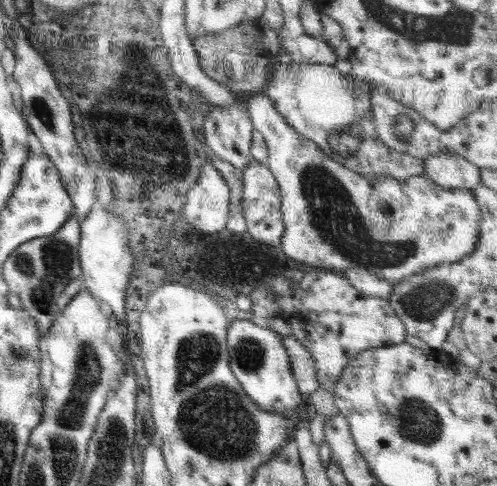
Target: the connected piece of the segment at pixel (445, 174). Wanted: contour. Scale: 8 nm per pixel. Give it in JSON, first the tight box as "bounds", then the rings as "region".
{"bounds":[423,152,481,189],"region":[[[439,152],[423,159],[423,174],[439,187],[473,189],[481,183],[481,168],[453,152]]]}

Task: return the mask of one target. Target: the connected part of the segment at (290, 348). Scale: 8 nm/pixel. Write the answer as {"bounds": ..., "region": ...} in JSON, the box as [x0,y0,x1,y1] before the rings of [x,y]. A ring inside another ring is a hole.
{"bounds":[280,337,319,396],"region":[[[292,337],[280,338],[286,354],[290,360],[290,370],[297,382],[299,393],[308,396],[319,388],[318,381],[314,378],[314,362],[309,352],[302,348],[302,344]]]}

